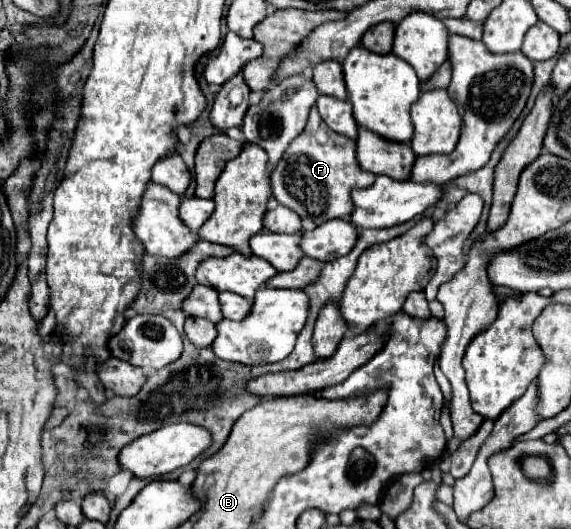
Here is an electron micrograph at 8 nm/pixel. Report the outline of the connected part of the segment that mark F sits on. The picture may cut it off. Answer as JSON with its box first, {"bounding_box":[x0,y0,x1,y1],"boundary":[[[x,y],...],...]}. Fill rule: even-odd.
{"bounding_box":[271,106,375,224],"boundary":[[[313,106],[305,130],[289,144],[283,160],[273,170],[271,188],[279,204],[289,206],[301,218],[323,224],[331,218],[347,218],[351,214],[351,188],[371,186],[373,180],[375,174],[363,170],[355,160],[355,142],[333,132]]]}

